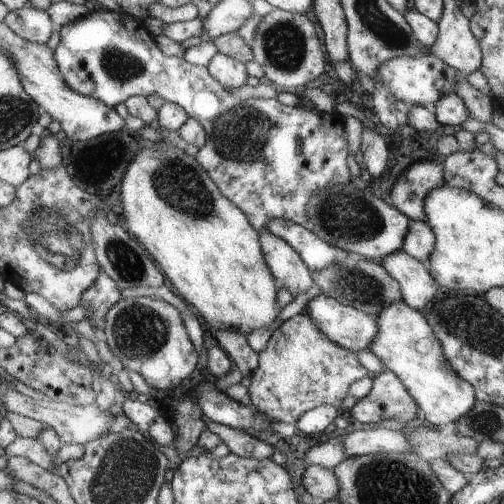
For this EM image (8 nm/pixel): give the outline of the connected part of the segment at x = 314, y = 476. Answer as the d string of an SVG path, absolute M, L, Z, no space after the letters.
M308 465L302 474L301 483L312 497L324 503L337 498L339 482L330 469Z

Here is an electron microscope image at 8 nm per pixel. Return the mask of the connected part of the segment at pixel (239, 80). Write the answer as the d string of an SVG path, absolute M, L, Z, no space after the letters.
M220 52L209 60L206 68L224 88L240 88L246 84L249 77L241 62Z

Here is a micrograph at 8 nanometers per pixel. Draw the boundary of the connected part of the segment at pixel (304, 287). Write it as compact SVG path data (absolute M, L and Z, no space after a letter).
M264 230L259 233L259 241L278 290L286 288L295 297L312 288L313 272L287 242Z

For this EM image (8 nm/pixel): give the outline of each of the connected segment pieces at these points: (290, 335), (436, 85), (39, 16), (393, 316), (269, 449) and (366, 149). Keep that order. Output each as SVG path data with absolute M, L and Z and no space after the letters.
M302 312L292 318L289 318L286 322L283 322L282 326L277 328L272 334L266 348L259 352L259 365L250 373L251 384L249 387L249 395L253 406L262 414L265 414L268 419L274 422L287 422L288 424L295 424L305 412L308 412L317 406L332 405L339 409L339 404L342 402L342 399L346 398L346 395L349 394L348 388L350 388L350 384L359 378L364 378L367 375L369 375L369 372L360 364L355 352L330 342L330 339L326 338L326 335L315 325L315 322L305 312Z
M430 54L423 57L394 57L387 60L377 68L375 78L386 86L396 99L411 106L428 104L428 102L435 104L441 96L454 93L457 72L443 60Z
M30 4L10 11L3 21L12 32L33 43L47 43L56 30L47 11L33 8Z
M404 301L387 304L376 316L377 338L368 350L380 359L384 371L393 372L422 410L420 421L435 428L453 423L476 404L474 387L460 378L445 359L433 328L418 310Z
M208 420L205 422L205 428L217 434L235 455L262 460L271 458L274 454L275 448L272 445L261 441L256 435L247 431Z
M368 126L361 128L359 158L363 169L378 178L389 167L389 145L385 136Z

